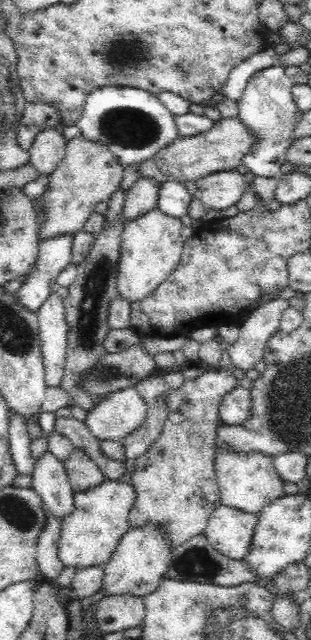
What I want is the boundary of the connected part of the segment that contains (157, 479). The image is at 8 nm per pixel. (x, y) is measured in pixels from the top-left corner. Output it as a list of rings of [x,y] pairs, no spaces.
[[[227,369],[207,371],[195,379],[187,379],[182,389],[168,390],[165,403],[168,407],[168,418],[157,440],[136,460],[135,471],[131,474],[132,486],[135,489],[136,503],[130,510],[130,528],[142,525],[159,525],[169,533],[170,550],[185,544],[190,538],[204,534],[212,512],[220,503],[214,460],[216,458],[215,424],[219,420],[218,408],[223,397],[231,389],[239,387],[239,379]]]

